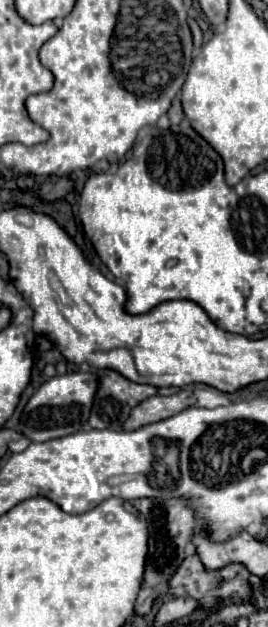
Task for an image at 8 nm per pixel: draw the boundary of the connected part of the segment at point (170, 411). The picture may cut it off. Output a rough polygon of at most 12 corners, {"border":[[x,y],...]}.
{"border":[[190,389],[154,395],[132,409],[124,429],[168,419],[192,405]]}

